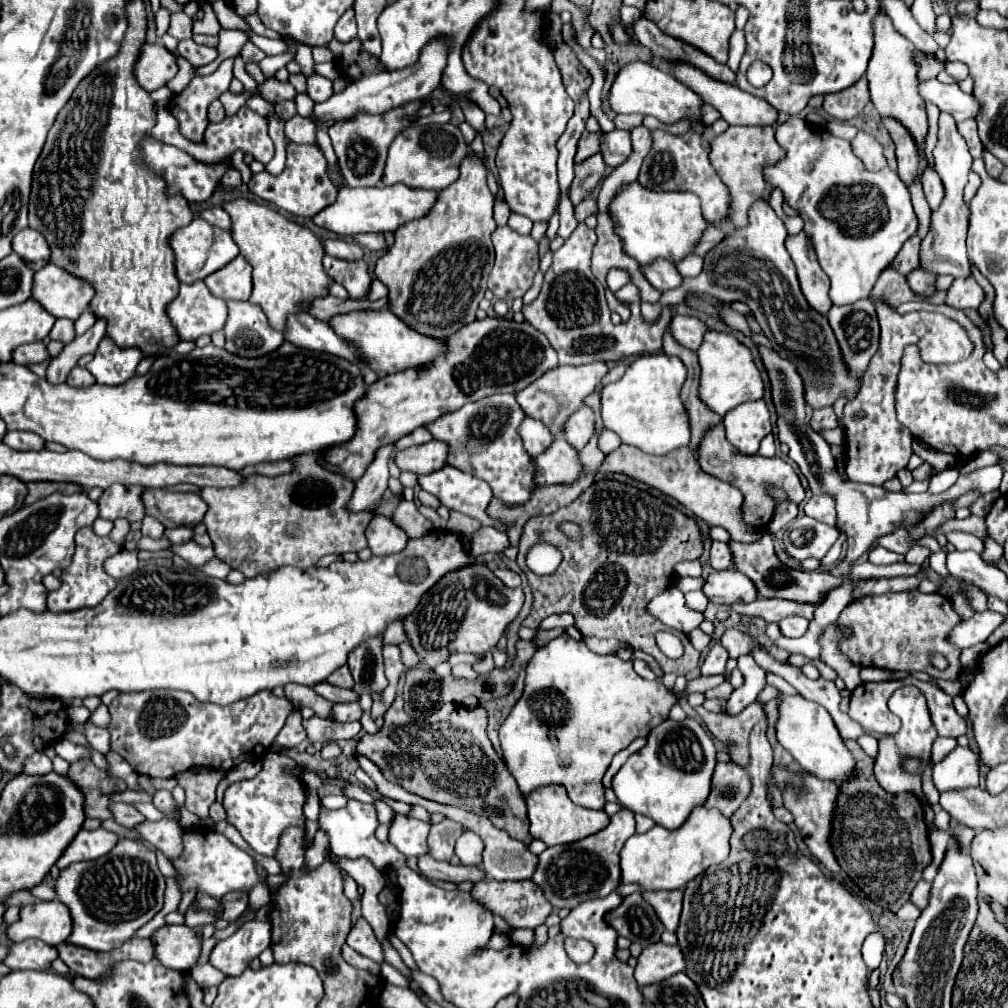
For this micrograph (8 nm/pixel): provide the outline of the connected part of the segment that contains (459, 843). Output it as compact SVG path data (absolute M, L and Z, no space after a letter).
M466 831L456 841L455 854L459 857L461 864L480 865L483 849L484 844L481 838L472 831Z

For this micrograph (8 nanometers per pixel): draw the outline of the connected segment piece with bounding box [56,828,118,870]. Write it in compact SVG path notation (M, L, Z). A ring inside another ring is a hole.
M104 828L80 830L78 836L72 840L72 844L62 854L62 858L56 862L56 866L60 870L64 870L74 862L96 860L96 858L108 854L116 846L116 842L118 842L118 836L114 832L104 830Z

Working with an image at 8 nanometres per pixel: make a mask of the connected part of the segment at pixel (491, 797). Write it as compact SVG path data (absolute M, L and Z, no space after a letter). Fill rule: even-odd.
M398 696L384 716L384 728L378 730L374 738L368 738L368 744L362 744L360 740L358 750L362 756L380 758L372 762L380 768L386 780L396 782L404 790L422 798L486 816L494 826L506 830L512 838L528 846L534 838L528 830L526 802L504 760L488 740L486 726L488 710L484 706L468 710L458 704L444 704L440 712L424 722L416 722L404 712L404 700Z

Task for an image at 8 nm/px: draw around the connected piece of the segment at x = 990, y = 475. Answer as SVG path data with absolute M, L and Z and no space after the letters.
M758 346L758 348L760 348L760 354L762 354L762 360L764 360L764 366L768 370L770 382L772 382L772 400L774 400L774 406L776 406L776 412L778 412L778 438L780 438L780 442L788 444L788 448L790 448L788 456L798 464L800 472L806 476L812 494L830 494L836 500L838 530L846 534L848 558L842 566L836 566L834 570L830 570L832 574L844 576L846 570L848 570L848 564L858 560L862 554L870 552L880 536L888 536L896 528L916 526L934 508L942 506L944 502L954 502L970 490L978 490L980 494L986 494L986 492L992 492L992 490L1000 488L1004 470L998 464L978 468L970 474L962 474L956 480L956 484L952 488L948 488L946 492L942 492L942 494L930 494L930 492L906 494L904 490L892 492L892 490L886 490L884 486L870 486L870 484L858 484L858 482L844 480L836 470L836 460L830 454L828 442L820 434L810 430L810 426L804 422L804 408L806 408L804 386L800 382L800 376L796 374L796 368L788 360L784 360L782 356L776 356L774 350L768 350L764 346Z

